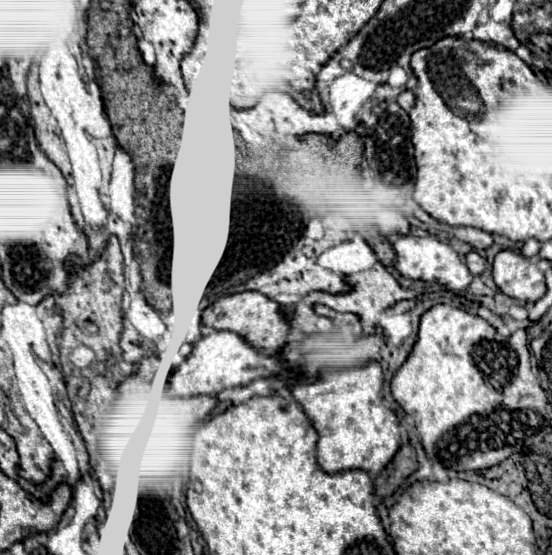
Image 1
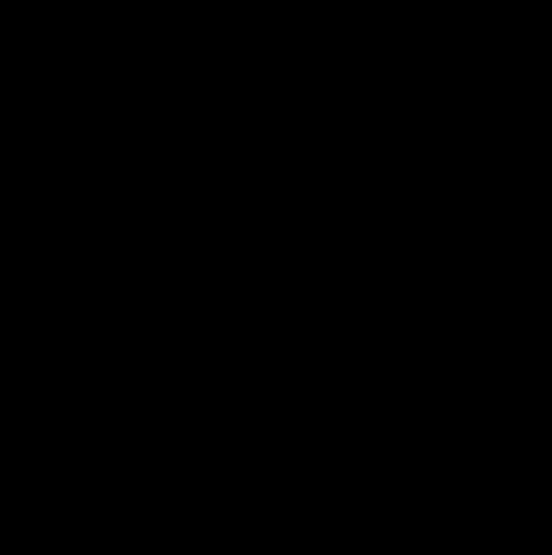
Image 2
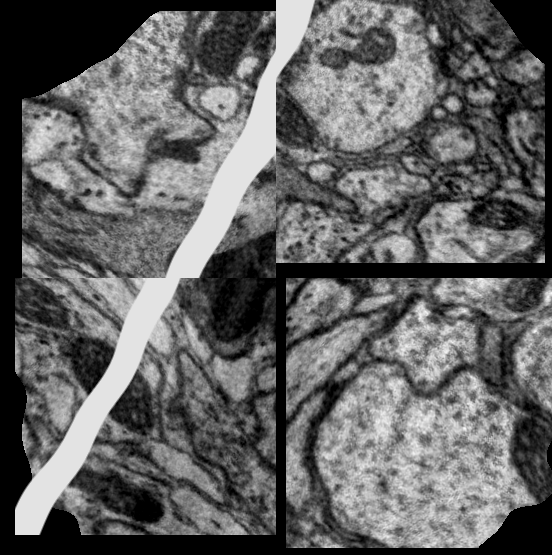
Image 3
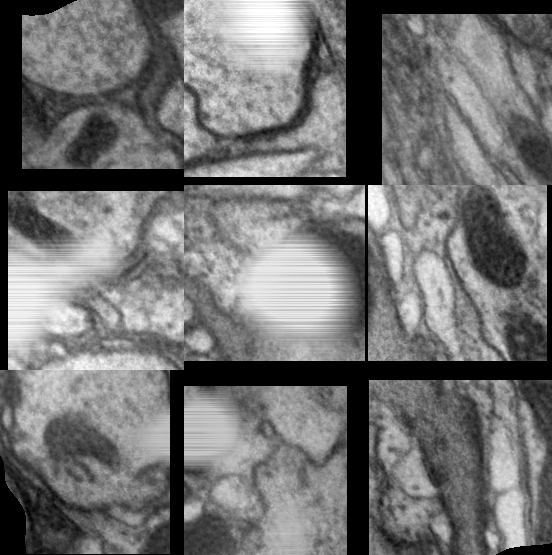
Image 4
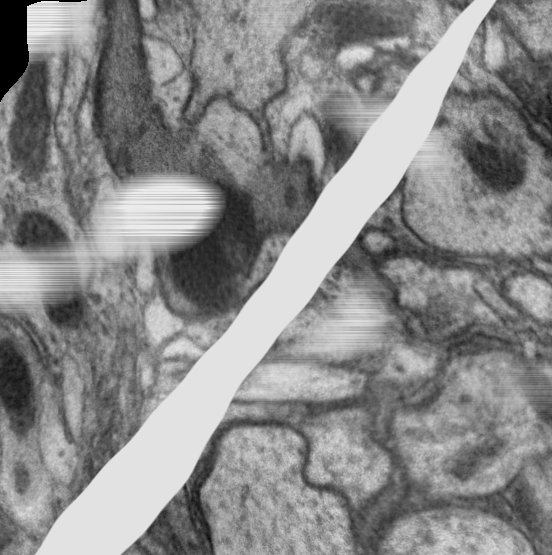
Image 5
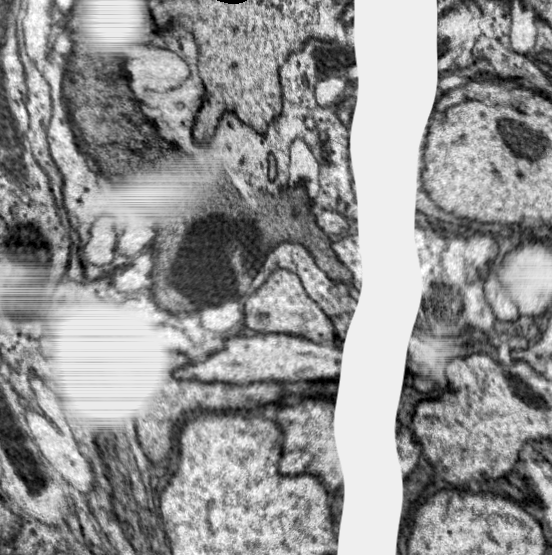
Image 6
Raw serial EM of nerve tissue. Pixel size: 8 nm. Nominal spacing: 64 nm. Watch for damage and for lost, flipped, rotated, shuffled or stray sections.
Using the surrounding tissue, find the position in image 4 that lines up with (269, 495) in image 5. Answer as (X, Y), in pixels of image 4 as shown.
(226, 59)

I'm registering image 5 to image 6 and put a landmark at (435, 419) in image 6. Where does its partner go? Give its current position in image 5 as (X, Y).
(424, 434)

